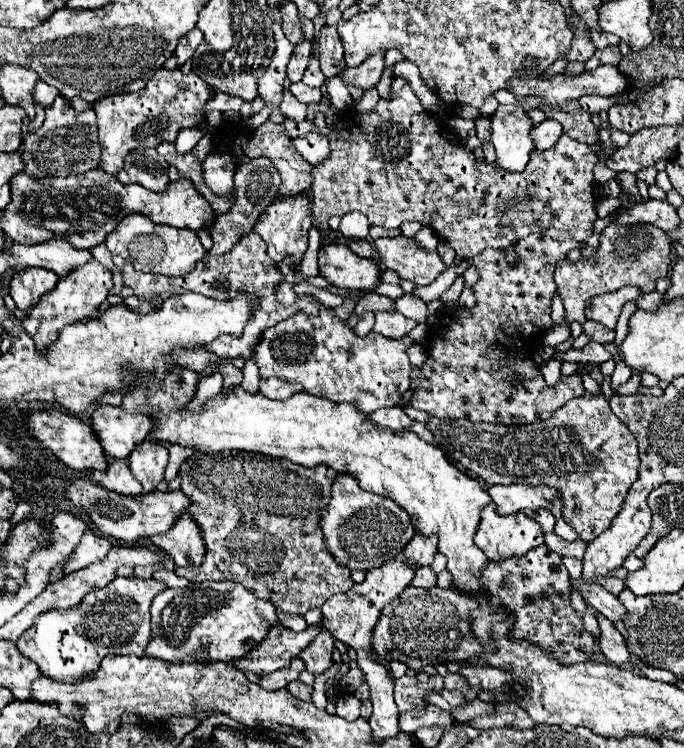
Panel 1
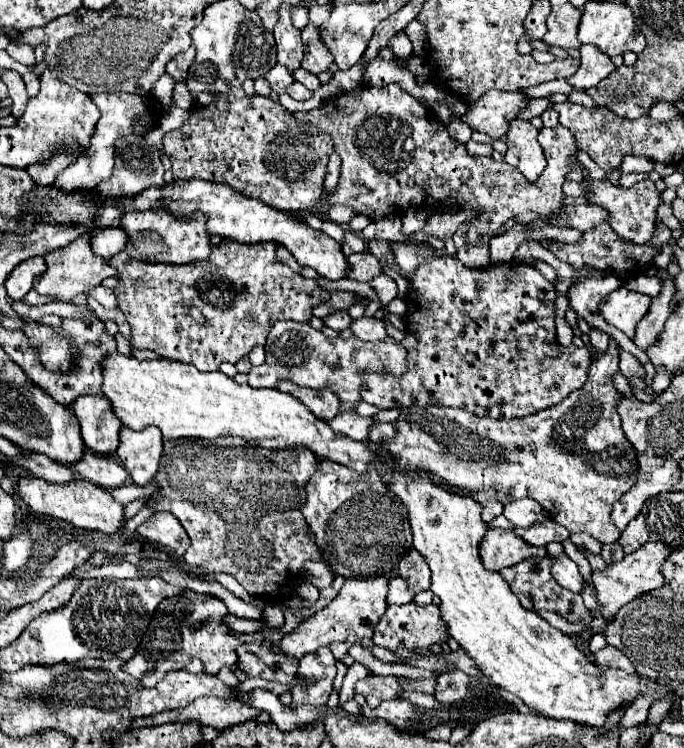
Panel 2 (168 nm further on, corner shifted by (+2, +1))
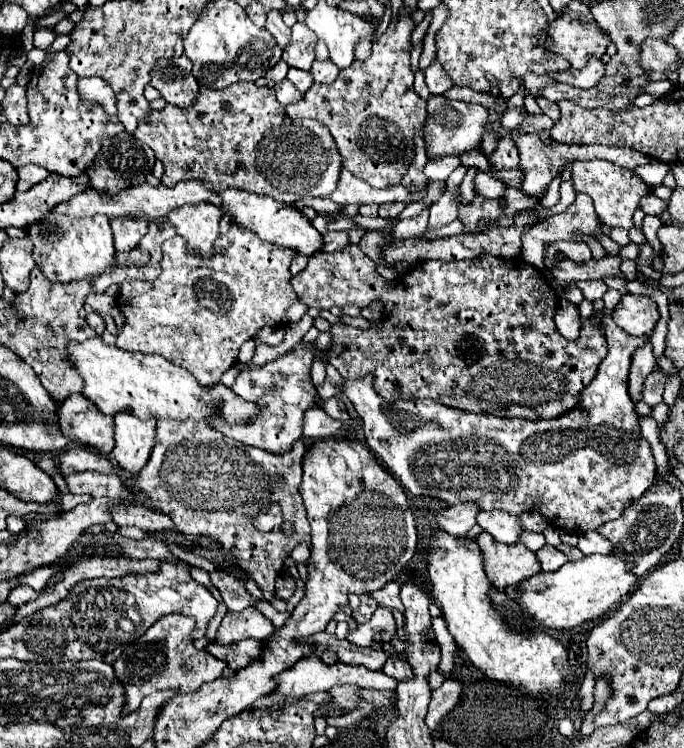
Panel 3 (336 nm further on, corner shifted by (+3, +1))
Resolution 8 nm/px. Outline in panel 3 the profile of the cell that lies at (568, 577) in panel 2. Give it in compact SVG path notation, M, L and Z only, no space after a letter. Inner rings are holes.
M543 546L543 548L537 552L537 560L541 562L541 570L543 570L543 572L555 572L555 570L559 570L565 562L569 562L569 556L563 554L561 550L553 548L553 546Z

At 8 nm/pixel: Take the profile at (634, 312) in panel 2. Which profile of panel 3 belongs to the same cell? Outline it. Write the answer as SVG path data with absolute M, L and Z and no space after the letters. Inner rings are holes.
M623 294L613 310L613 320L631 336L647 336L653 332L659 320L659 310L647 296Z

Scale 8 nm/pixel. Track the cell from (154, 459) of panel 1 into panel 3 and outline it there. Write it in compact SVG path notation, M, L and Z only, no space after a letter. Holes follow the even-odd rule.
M117 414L113 458L123 470L137 474L149 462L155 446L155 424L153 418L139 420L133 414Z

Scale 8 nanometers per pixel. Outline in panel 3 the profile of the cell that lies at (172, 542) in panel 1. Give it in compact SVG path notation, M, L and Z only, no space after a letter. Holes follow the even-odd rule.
M131 506L131 508L113 508L113 520L119 526L137 526L145 532L161 532L161 530L175 530L175 524L169 516L145 508L145 506Z

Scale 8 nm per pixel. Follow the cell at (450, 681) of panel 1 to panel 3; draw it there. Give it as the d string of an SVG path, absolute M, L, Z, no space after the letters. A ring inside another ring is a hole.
M445 680L441 684L441 688L431 692L429 710L427 710L427 716L425 716L425 724L427 724L429 732L433 732L435 726L441 722L441 718L445 714L449 714L449 710L453 710L459 696L461 696L461 684L457 680Z

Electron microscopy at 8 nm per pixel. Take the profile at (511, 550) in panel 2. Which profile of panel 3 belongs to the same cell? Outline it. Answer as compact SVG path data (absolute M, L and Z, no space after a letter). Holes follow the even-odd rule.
M481 532L477 536L477 544L485 558L485 574L497 590L519 584L541 572L541 564L535 552L521 542L501 544L489 532Z

